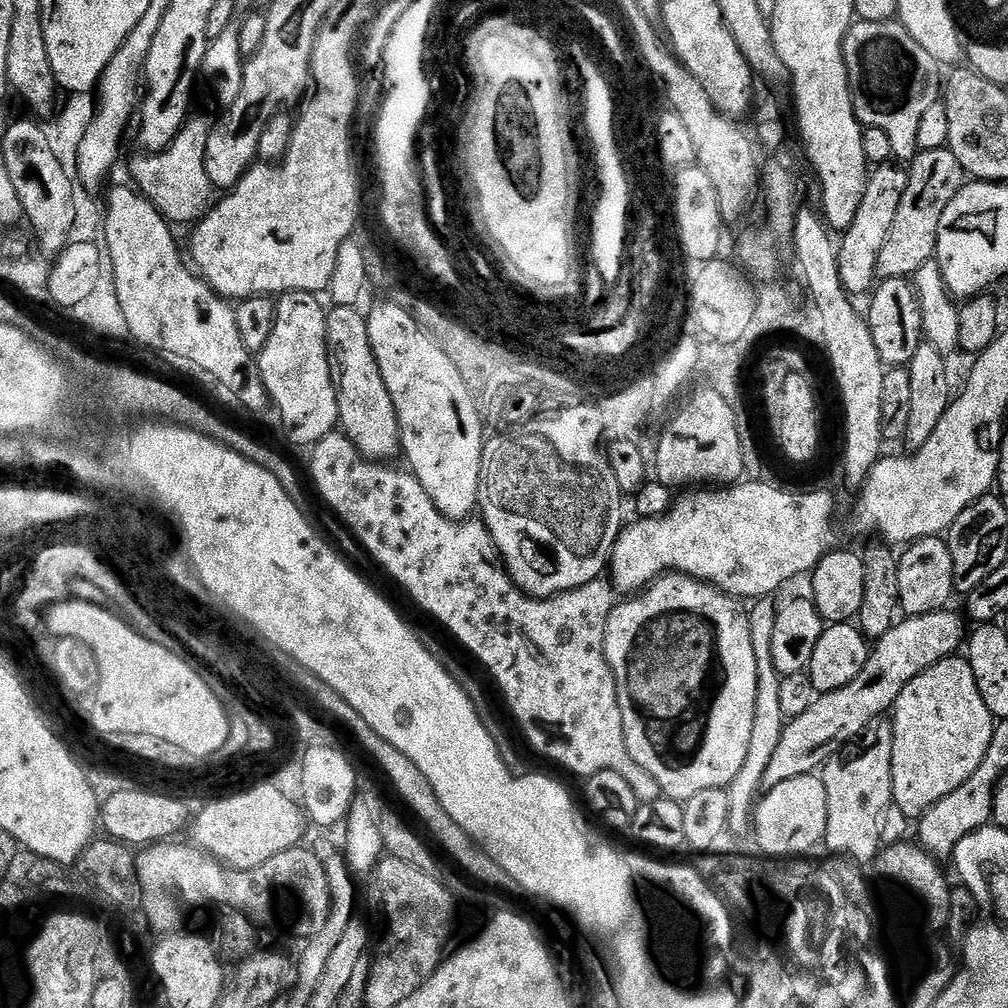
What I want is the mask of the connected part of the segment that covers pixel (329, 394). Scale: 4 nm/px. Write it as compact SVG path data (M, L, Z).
M285 292L276 300L276 322L270 342L258 354L258 365L261 381L264 383L271 403L280 411L280 420L288 431L288 436L296 444L315 446L322 438L337 431L340 423L338 398L336 397L337 381L334 379L334 364L330 359L326 342L326 322L328 312L319 304L311 292Z

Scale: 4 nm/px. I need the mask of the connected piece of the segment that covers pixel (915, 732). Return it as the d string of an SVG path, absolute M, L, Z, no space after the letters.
M957 654L930 666L914 682L910 682L898 694L898 698L890 709L892 716L892 803L895 811L904 816L919 818L929 812L934 805L942 802L958 786L965 784L982 766L982 758L986 758L986 750L990 750L990 742L996 733L997 721L992 712L982 702L982 694L978 690L978 682L974 682L974 670L968 665L963 655Z

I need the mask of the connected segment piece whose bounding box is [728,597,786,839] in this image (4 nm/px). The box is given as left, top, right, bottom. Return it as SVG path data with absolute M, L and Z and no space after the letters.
M771 597L755 601L750 608L751 642L754 645L755 661L758 665L758 694L755 698L754 727L751 730L750 748L747 750L746 762L728 787L730 798L730 834L736 839L751 835L752 813L761 793L765 772L774 758L775 747L781 742L781 734L786 723L780 708L781 676L774 668L772 658L772 636L774 636L775 618L778 604Z

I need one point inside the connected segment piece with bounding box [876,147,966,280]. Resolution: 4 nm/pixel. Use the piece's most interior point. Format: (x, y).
(935, 178)

